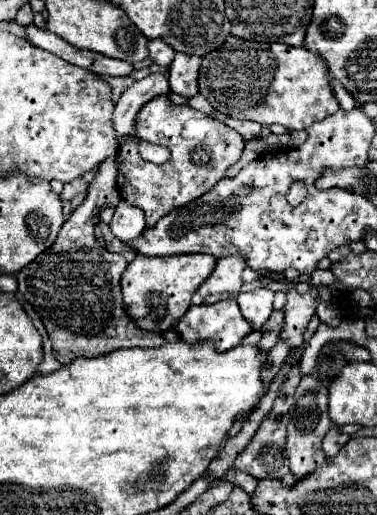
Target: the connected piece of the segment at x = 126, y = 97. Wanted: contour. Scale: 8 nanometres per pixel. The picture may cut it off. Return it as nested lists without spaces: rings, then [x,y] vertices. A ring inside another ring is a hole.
[[[154,72],[154,74],[148,74],[144,80],[134,82],[120,96],[114,110],[114,128],[118,132],[118,140],[124,140],[128,138],[128,134],[132,134],[134,118],[148,100],[168,92],[170,92],[170,84],[168,84],[166,72]]]

